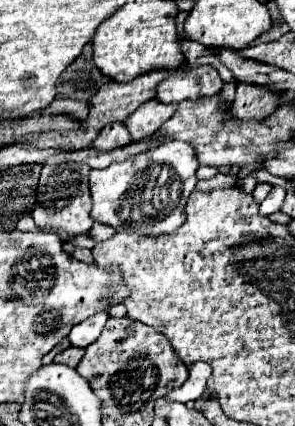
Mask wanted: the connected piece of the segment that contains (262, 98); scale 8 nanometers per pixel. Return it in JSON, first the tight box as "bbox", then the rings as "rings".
{"bbox":[231,83,277,121],"rings":[[[237,83],[235,101],[231,105],[231,115],[243,121],[249,119],[265,119],[277,107],[277,93],[269,93],[269,89],[261,89],[261,85],[245,85]]]}

